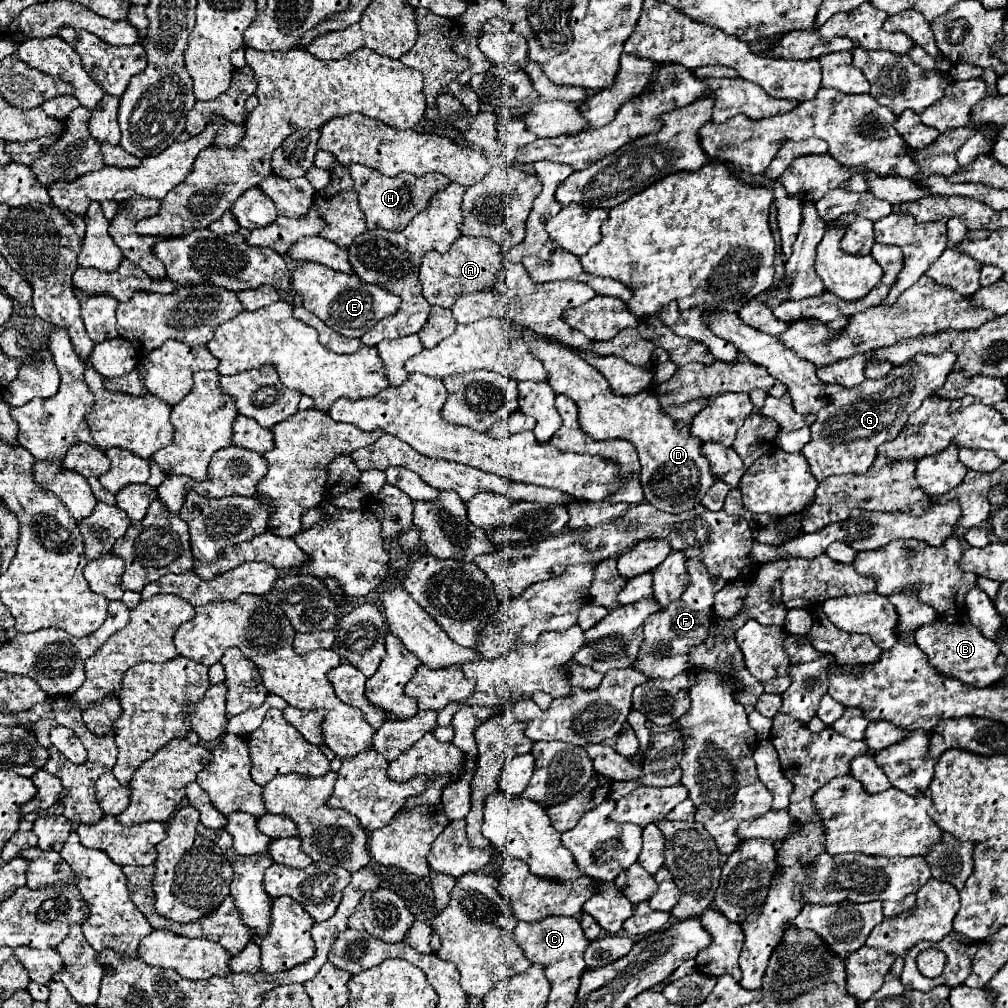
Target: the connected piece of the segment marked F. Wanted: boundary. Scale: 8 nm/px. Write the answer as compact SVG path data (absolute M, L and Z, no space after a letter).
M686 559L686 569L688 569L688 587L684 595L674 601L672 605L664 607L662 611L654 613L650 617L650 631L644 631L644 643L638 653L638 661L634 663L636 669L646 673L650 679L672 679L684 669L688 669L688 649L700 645L704 641L704 635L708 635L708 625L712 623L712 605L714 605L714 595L726 585L724 579L718 579L716 587L716 577L700 565L700 561Z

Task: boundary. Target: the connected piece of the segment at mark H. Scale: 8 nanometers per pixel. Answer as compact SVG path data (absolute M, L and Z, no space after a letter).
M352 165L350 173L354 179L354 189L358 193L358 203L360 209L364 211L368 229L378 229L378 227L388 231L404 229L418 213L422 213L428 207L432 195L438 193L440 189L446 189L446 185L450 183L448 177L440 177L440 173L428 173L422 177L398 173L396 177L384 177L376 169L364 165Z

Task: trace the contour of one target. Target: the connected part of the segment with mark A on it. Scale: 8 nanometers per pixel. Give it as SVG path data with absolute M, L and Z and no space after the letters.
M458 237L454 241L454 249L446 255L428 253L422 257L420 265L420 283L424 299L430 305L438 305L450 309L454 301L470 291L490 289L496 281L496 273L502 269L502 253L500 245L492 239L484 237Z

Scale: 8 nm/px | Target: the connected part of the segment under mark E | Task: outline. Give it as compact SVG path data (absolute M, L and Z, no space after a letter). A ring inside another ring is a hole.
M300 263L292 273L292 287L302 297L308 311L348 339L362 337L368 329L372 329L372 325L390 317L400 307L400 297L388 293L386 289L364 283L354 273L338 273L318 263Z

